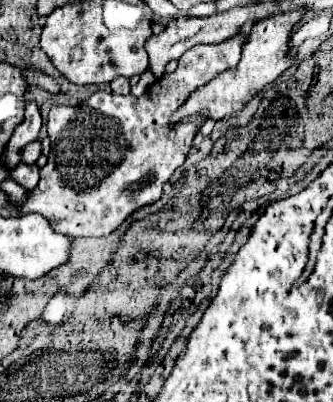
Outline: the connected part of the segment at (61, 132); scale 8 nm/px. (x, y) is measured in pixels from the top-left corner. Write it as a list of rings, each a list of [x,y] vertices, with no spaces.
[[[240,32],[238,36],[220,42],[220,44],[198,44],[190,48],[180,60],[178,68],[172,74],[166,74],[156,80],[152,86],[152,96],[144,94],[140,98],[128,94],[108,94],[108,92],[94,92],[88,102],[80,106],[52,106],[48,114],[48,136],[52,142],[52,150],[48,154],[48,164],[40,170],[40,182],[34,190],[26,192],[26,200],[16,206],[16,214],[38,212],[42,214],[56,232],[62,232],[70,238],[78,236],[108,236],[114,232],[134,210],[156,202],[162,196],[164,182],[176,172],[176,168],[186,160],[186,154],[192,146],[192,140],[200,126],[206,122],[204,116],[190,116],[176,124],[172,124],[172,114],[178,110],[186,98],[208,82],[212,82],[220,72],[230,70],[238,64],[240,52],[246,44],[248,34]]]

